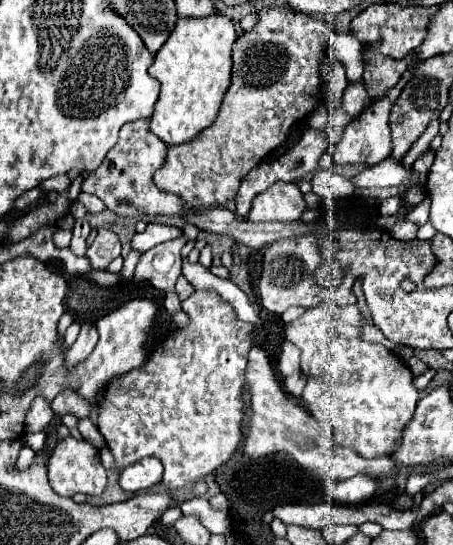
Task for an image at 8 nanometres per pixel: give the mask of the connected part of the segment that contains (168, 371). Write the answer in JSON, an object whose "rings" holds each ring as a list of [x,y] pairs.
{"rings":[[[193,292],[185,302],[181,302],[183,312],[189,314],[191,324],[187,328],[175,330],[163,344],[156,344],[149,360],[131,374],[113,378],[99,402],[97,428],[103,434],[117,468],[127,468],[141,458],[155,456],[161,460],[165,472],[161,484],[167,490],[179,490],[183,486],[195,484],[199,478],[211,474],[237,450],[243,418],[243,374],[247,366],[247,352],[251,344],[251,324],[239,322],[233,308],[219,300],[211,292]]]}

